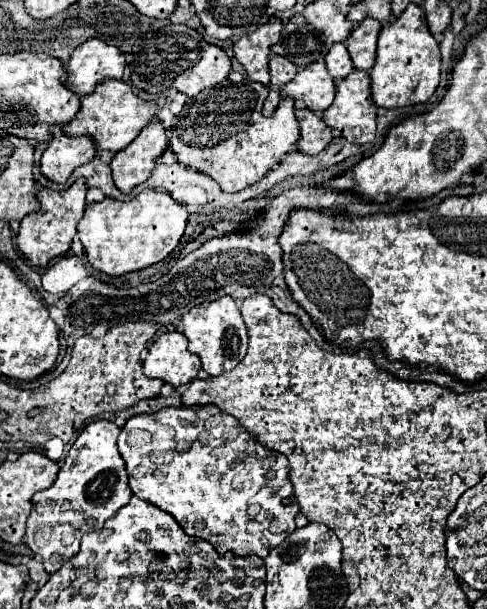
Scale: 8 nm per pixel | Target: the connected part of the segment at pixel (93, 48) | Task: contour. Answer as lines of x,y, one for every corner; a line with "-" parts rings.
89,38
71,54
65,68
65,86
77,96
93,92
95,84
103,78
121,80
125,68
125,56
119,48
101,42
99,38

